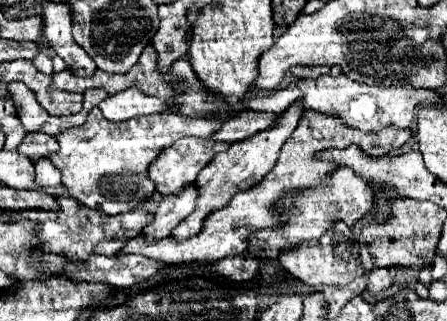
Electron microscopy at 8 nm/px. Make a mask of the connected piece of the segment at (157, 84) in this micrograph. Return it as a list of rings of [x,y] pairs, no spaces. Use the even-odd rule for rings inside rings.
[[[147,46],[143,50],[141,58],[137,60],[137,64],[127,74],[123,74],[123,76],[119,76],[119,74],[113,74],[111,76],[107,72],[97,70],[91,78],[81,78],[77,74],[69,74],[67,70],[63,70],[59,74],[53,74],[53,82],[55,82],[55,86],[59,90],[65,90],[65,92],[85,92],[89,88],[103,88],[109,94],[117,94],[121,90],[127,90],[127,88],[135,86],[135,88],[143,90],[145,94],[155,96],[155,98],[161,98],[161,100],[171,98],[171,96],[177,98],[183,104],[181,110],[179,110],[179,114],[209,114],[209,110],[227,110],[227,106],[229,106],[223,98],[217,98],[215,94],[213,96],[207,94],[207,90],[201,86],[201,82],[197,82],[197,76],[193,74],[193,68],[191,68],[191,64],[187,60],[177,60],[173,64],[173,70],[169,70],[169,74],[161,74],[157,70],[157,60],[155,60],[153,46]]]

